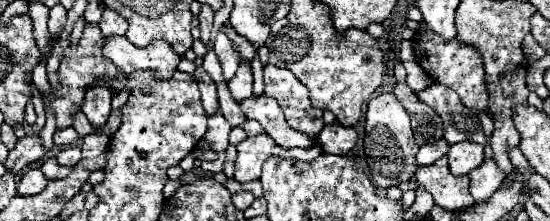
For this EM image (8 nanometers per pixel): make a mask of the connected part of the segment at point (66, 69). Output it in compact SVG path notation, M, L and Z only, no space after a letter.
M86 24L82 38L78 40L78 46L68 46L62 54L59 67L59 83L58 92L50 92L48 94L51 99L51 107L56 117L56 130L64 130L68 126L72 126L72 116L78 112L78 108L82 108L84 102L84 92L96 84L106 84L114 94L120 92L126 86L128 74L124 74L122 70L118 70L104 54L102 54L102 46L104 46L104 36L100 36L100 28L98 24Z

